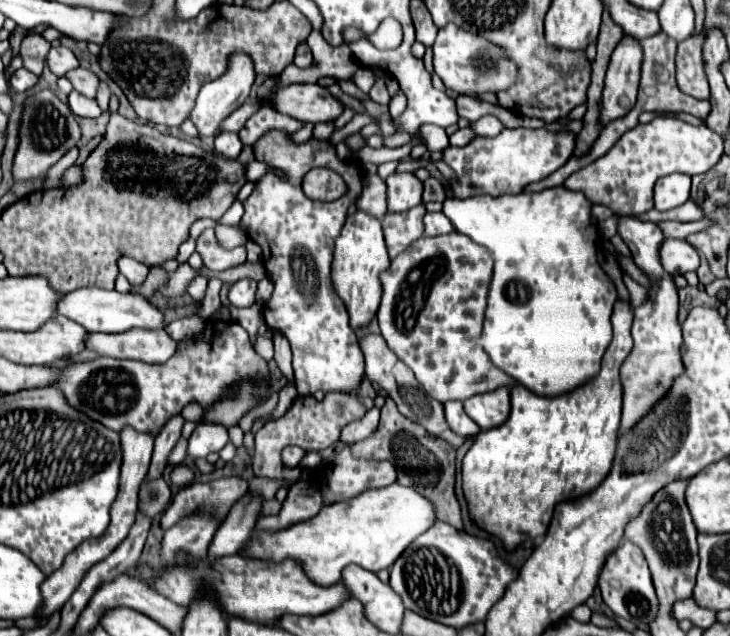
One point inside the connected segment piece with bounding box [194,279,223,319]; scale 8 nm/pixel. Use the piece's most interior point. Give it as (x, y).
(209, 305)

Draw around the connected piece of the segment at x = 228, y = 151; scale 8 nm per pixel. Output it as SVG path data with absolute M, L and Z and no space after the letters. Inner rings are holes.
M220 133L220 135L216 135L216 139L214 139L214 149L220 151L222 155L234 159L234 157L240 155L242 143L240 143L240 139L238 139L236 133Z

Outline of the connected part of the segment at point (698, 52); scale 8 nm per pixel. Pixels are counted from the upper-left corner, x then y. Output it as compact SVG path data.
M700 35L698 39L682 41L678 45L678 55L676 55L678 87L696 99L706 99L710 95L702 63L702 37L704 35Z

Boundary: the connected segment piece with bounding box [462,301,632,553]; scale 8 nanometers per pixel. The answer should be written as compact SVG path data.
M616 301L612 313L612 327L614 339L608 351L604 353L602 369L594 379L558 397L542 397L528 391L522 385L512 387L512 413L508 421L496 429L480 431L462 461L462 491L468 503L470 519L480 529L498 537L508 553L512 553L526 539L536 539L546 533L556 503L576 501L588 495L602 483L602 479L610 471L616 451L616 433L622 409L622 387L618 369L632 349L632 309L628 303Z

